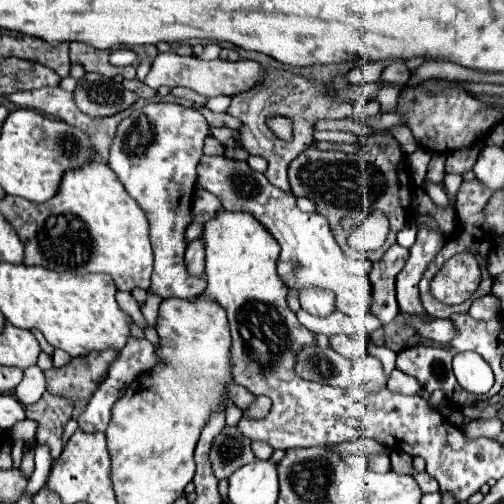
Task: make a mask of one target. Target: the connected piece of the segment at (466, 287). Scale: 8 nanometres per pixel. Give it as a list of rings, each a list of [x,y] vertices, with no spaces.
[[[460,252],[444,262],[430,282],[430,294],[442,304],[462,304],[480,284],[480,264],[472,252]]]

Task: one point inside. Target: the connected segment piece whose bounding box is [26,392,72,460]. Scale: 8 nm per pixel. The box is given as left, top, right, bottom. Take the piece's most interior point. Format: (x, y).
(51, 413)

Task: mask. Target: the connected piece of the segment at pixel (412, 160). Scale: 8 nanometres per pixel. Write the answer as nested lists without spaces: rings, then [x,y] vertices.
[[[418,148],[412,156],[408,156],[408,164],[410,164],[410,172],[412,172],[412,178],[416,182],[416,186],[422,186],[424,180],[426,180],[426,170],[428,170],[428,164],[432,160],[432,154],[428,150],[422,150]]]

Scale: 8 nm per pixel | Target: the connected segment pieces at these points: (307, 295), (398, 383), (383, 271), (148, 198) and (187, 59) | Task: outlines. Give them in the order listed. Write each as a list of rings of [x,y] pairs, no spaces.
[[[304,288],[298,292],[300,294],[300,304],[306,312],[312,316],[328,316],[334,312],[334,294],[326,290],[316,290],[316,288]]]
[[[394,370],[390,374],[390,380],[388,380],[388,388],[392,392],[398,392],[398,394],[420,394],[422,388],[418,384],[416,378],[400,372],[400,370]]]
[[[392,244],[382,256],[382,260],[372,264],[372,272],[370,272],[372,314],[382,322],[382,326],[392,322],[400,312],[394,292],[394,280],[404,268],[406,260],[408,260],[408,250],[398,244]]]
[[[150,102],[118,124],[116,136],[110,144],[108,166],[116,172],[126,192],[148,216],[154,248],[152,290],[162,298],[192,298],[206,288],[204,278],[194,278],[184,268],[184,230],[192,220],[190,204],[196,182],[196,166],[202,158],[202,144],[208,132],[208,122],[198,110],[172,102]]]
[[[164,52],[158,54],[156,60],[152,62],[152,70],[146,76],[146,84],[150,88],[158,88],[158,86],[186,86],[202,96],[218,96],[218,94],[228,94],[228,96],[236,96],[252,86],[256,86],[262,80],[262,70],[258,62],[252,60],[200,60],[196,56],[178,56],[174,52]]]

